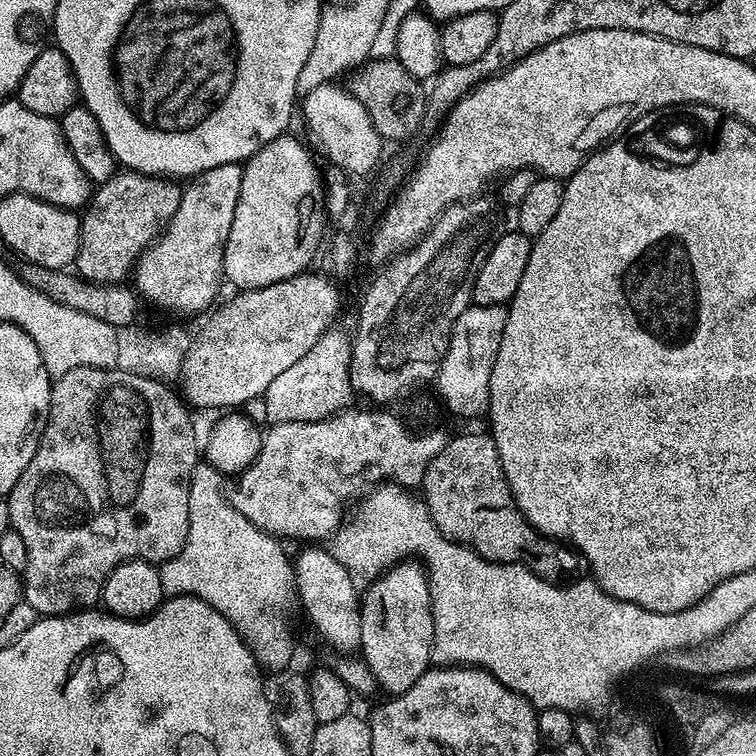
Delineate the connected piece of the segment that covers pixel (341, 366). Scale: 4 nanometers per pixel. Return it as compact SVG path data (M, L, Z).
M338 329L325 331L305 357L294 362L294 365L270 382L262 397L269 425L324 421L351 405L351 398L354 398L349 376L352 342L348 334Z

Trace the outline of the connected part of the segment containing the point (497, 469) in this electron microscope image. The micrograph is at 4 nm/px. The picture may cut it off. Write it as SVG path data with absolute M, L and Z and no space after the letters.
M487 431L453 435L430 462L422 485L422 503L434 526L447 540L467 544L495 564L521 563L549 582L568 582L585 571L586 561L565 541L544 536L520 513L498 458L494 438Z

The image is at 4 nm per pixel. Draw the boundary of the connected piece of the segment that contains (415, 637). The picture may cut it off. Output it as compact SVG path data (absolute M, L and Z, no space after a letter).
M412 558L393 564L363 589L360 612L359 655L375 674L377 685L392 696L400 696L410 690L432 664L434 614L432 587L428 585L425 565Z

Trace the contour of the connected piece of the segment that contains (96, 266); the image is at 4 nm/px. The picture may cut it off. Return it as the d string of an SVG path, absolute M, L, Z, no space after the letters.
M120 170L93 191L92 199L88 201L80 216L80 241L74 268L81 280L94 285L119 284L127 281L127 276L129 279L133 275L141 256L164 235L178 210L181 189L174 188L171 184L173 183L166 178Z

